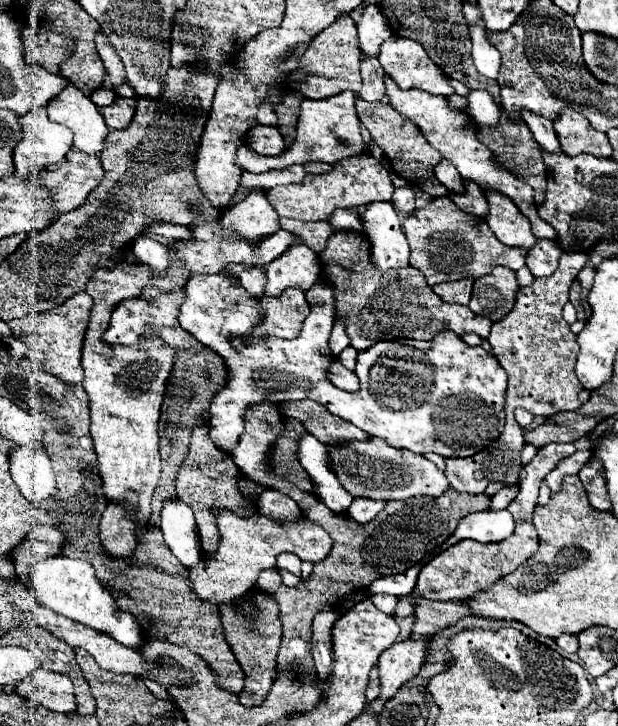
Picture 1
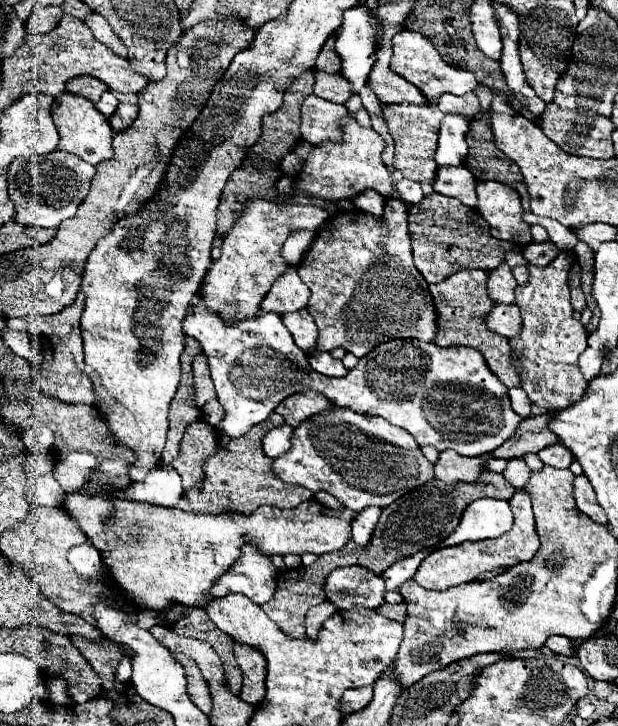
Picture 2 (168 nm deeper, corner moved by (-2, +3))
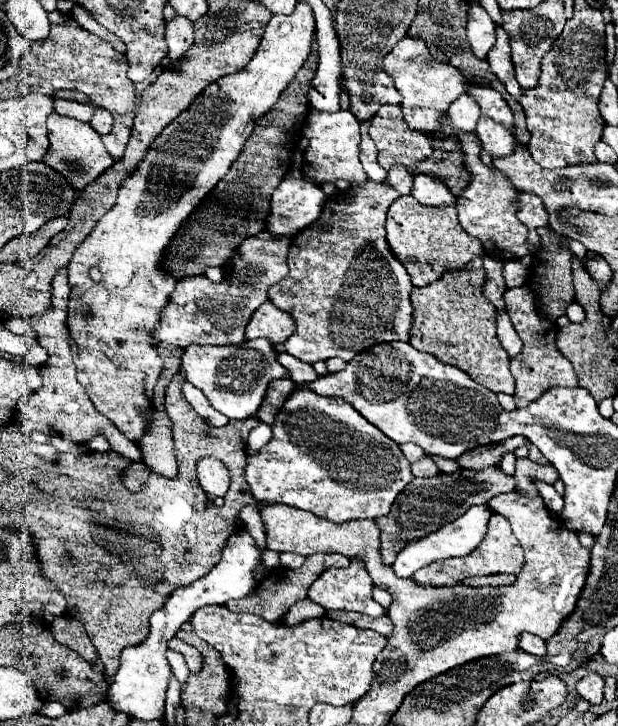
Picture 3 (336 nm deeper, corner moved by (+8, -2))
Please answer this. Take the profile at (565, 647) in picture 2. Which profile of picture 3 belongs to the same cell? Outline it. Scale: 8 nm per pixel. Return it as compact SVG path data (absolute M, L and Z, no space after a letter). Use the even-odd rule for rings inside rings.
M521 634L519 638L519 648L523 652L529 652L533 656L543 656L545 654L545 642L533 634Z

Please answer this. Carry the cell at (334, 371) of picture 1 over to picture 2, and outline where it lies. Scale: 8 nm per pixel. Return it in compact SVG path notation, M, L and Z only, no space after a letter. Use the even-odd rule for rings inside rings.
M313 351L309 355L309 365L317 373L323 373L327 377L345 377L347 375L345 365L339 359L333 359L331 353L327 353L327 351Z

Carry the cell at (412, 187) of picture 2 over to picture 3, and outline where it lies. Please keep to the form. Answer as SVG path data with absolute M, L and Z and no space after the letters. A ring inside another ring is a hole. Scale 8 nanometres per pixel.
M393 164L393 168L387 172L389 184L403 196L407 196L411 192L411 184L413 184L413 174L409 174L405 170L405 166L401 164Z

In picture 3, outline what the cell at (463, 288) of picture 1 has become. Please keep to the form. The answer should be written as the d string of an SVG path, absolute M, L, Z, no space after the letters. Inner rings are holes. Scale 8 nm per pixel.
M483 256L473 258L463 270L447 270L437 282L411 290L411 340L409 344L421 352L433 354L443 364L451 364L469 374L477 384L491 392L515 392L509 372L509 356L497 340L495 316L497 308L483 296L485 268Z

